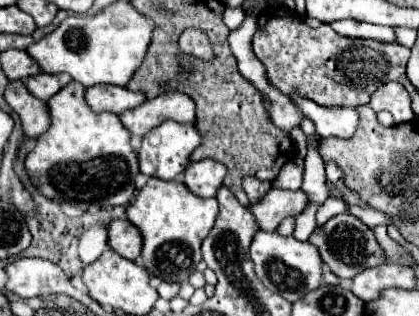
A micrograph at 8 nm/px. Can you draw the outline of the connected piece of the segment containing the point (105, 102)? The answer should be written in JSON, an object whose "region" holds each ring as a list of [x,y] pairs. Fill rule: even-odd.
{"region":[[[97,85],[85,91],[85,99],[89,109],[95,113],[109,111],[121,115],[123,111],[141,105],[145,101],[145,95],[141,95],[139,91],[125,91],[125,87],[117,85]]]}

